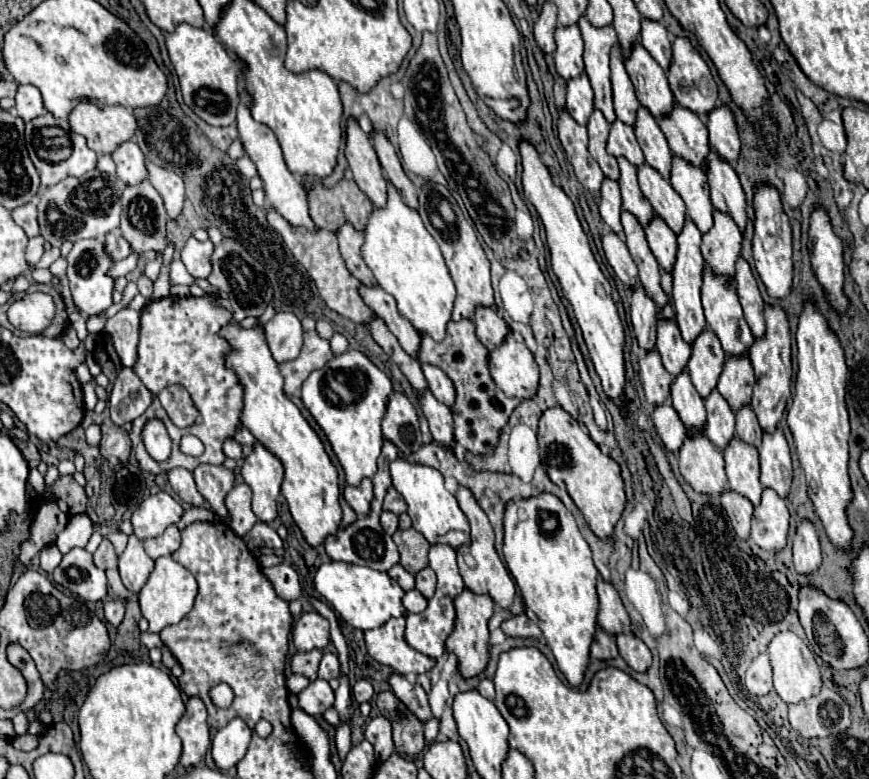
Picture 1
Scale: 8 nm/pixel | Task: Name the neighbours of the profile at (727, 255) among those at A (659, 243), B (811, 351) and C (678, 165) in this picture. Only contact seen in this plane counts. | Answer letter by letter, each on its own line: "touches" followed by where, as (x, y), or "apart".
A: apart
B: apart
C: touches (712, 222)

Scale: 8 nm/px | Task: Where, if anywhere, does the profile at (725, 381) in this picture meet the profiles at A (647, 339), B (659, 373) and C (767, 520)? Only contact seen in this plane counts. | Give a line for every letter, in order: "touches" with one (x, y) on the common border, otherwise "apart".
A: apart
B: apart
C: apart

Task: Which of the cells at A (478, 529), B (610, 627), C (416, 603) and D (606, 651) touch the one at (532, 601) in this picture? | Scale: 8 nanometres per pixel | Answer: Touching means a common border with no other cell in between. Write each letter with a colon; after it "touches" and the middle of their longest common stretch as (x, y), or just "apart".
A: touches (511, 576)
B: touches (598, 602)
C: apart
D: touches (593, 642)

